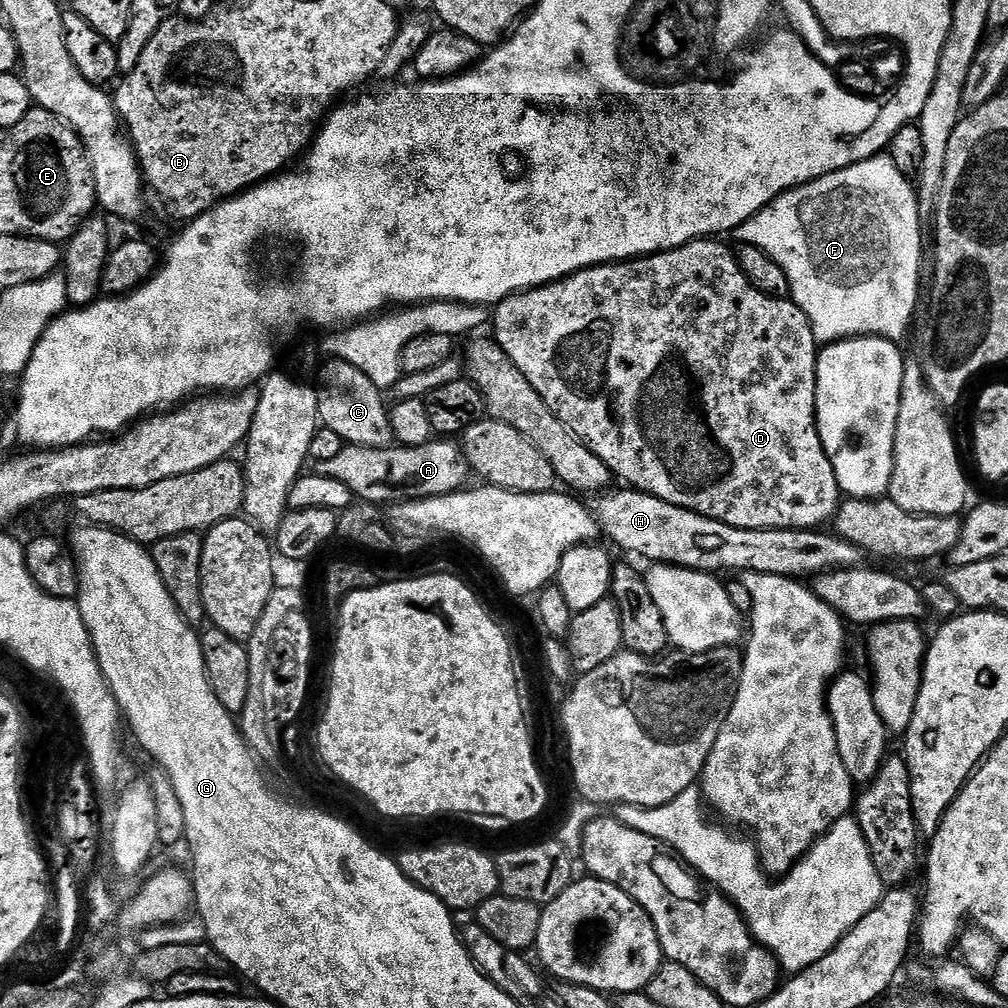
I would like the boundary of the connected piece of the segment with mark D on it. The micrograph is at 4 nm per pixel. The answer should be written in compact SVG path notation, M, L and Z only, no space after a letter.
M716 238L692 240L686 246L670 252L618 264L600 264L597 268L576 272L565 280L545 284L543 288L532 288L529 292L511 296L509 300L495 305L494 339L522 370L522 374L526 374L534 390L538 390L557 418L591 445L594 454L598 454L598 458L602 458L619 479L621 476L628 483L625 485L648 492L679 508L701 512L703 516L746 530L819 529L827 520L828 523L835 521L842 503L842 493L818 431L818 333L808 321L808 315L791 299L769 296L756 287L740 267L737 253L720 243L724 242Z

